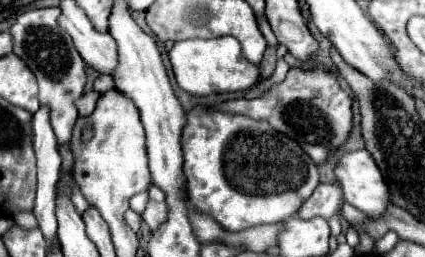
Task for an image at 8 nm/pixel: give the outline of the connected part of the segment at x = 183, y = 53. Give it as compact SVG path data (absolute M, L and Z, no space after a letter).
M233 36L213 38L213 40L183 40L175 42L169 52L173 74L177 84L193 96L209 96L221 92L249 90L261 80L261 66L249 62L241 54L241 44Z

